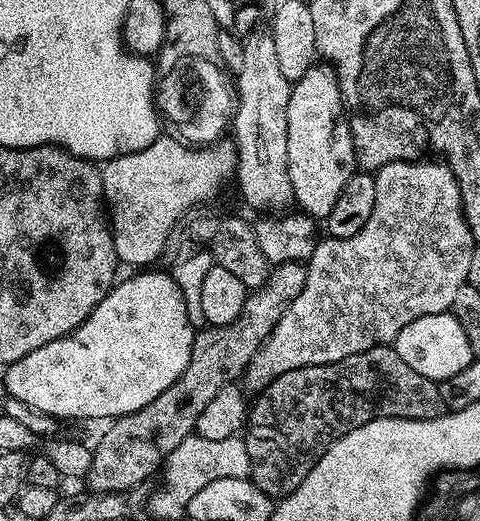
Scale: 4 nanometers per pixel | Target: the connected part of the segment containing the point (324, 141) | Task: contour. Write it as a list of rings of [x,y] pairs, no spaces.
[[[327,62],[313,63],[291,85],[289,117],[286,118],[286,154],[295,207],[306,216],[327,218],[330,210],[334,210],[334,202],[338,202],[338,194],[342,194],[342,186],[346,186],[346,182],[358,168],[356,147],[352,141],[348,117],[344,111],[340,80],[336,77],[336,71],[332,65]]]

